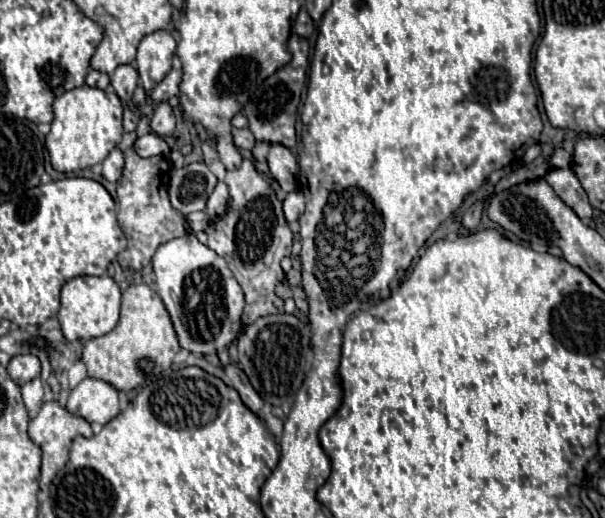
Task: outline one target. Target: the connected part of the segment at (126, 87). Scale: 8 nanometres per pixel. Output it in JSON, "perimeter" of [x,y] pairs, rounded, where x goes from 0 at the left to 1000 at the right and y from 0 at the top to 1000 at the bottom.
{"perimeter":[[[200,125],[183,145],[183,164],[203,199],[217,195],[226,160],[230,160],[230,141],[220,125]]]}

